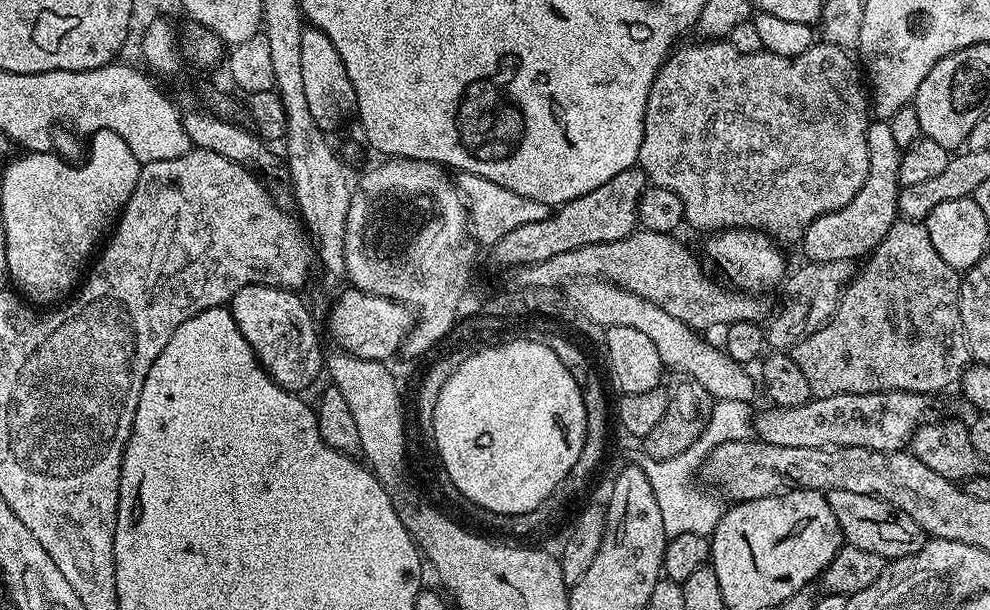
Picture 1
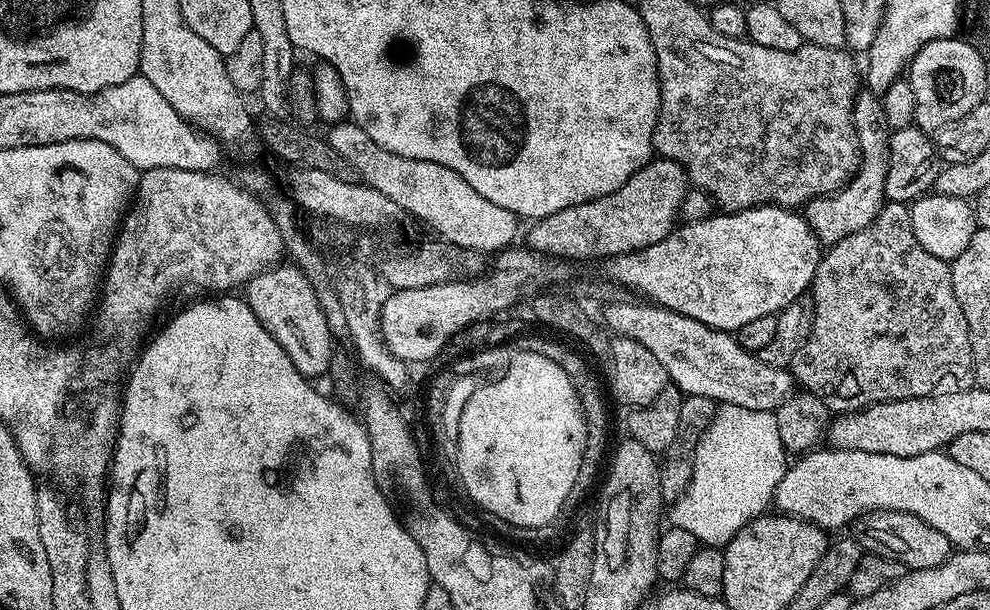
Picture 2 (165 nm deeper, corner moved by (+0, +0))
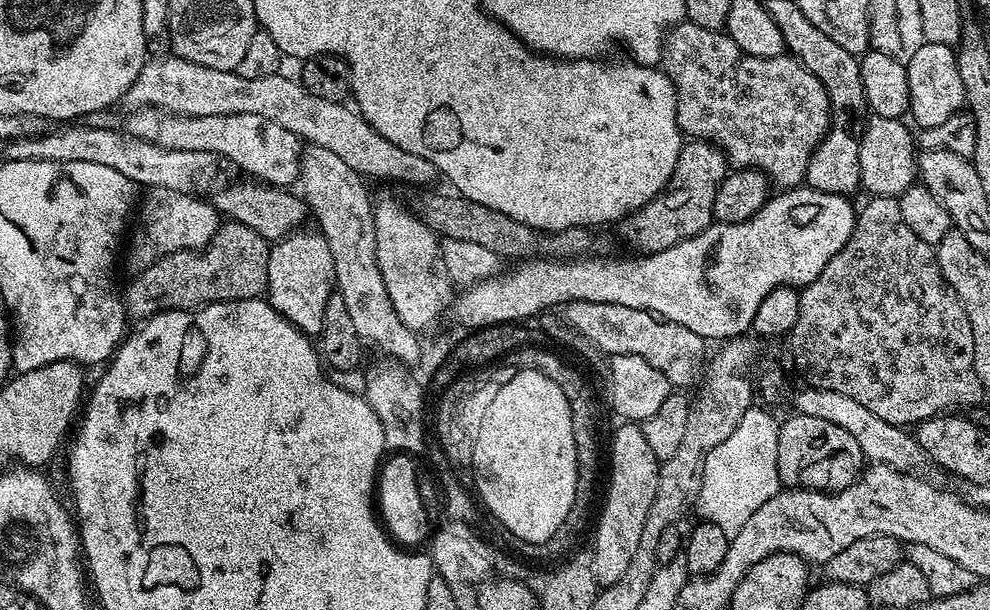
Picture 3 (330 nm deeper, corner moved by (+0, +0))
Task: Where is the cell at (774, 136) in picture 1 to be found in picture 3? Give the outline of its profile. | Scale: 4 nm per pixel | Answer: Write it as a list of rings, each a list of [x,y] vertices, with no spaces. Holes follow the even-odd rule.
[[[681,22],[664,37],[662,70],[676,91],[676,125],[685,137],[707,140],[724,154],[733,169],[756,168],[777,189],[799,188],[805,183],[810,158],[832,126],[832,107],[826,86],[802,61],[791,54],[774,58],[742,55],[727,31],[706,30]]]

